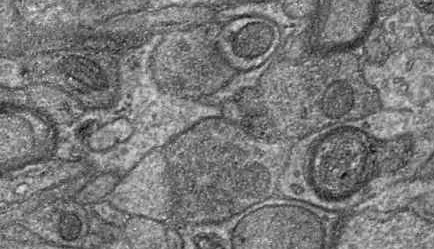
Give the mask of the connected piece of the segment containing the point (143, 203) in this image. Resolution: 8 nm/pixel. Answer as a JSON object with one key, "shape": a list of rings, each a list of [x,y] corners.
{"shape":[[[161,149],[150,151],[119,180],[106,199],[128,216],[139,215],[164,223],[168,222],[174,206],[174,190],[163,151]]]}

